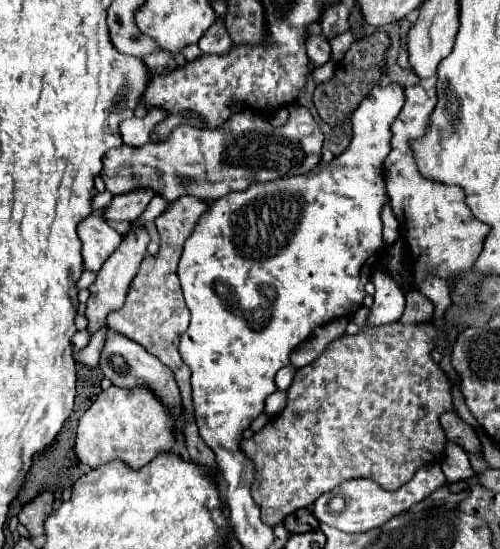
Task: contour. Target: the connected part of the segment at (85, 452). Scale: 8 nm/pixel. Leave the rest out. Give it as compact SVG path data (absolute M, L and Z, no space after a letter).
M110 386L108 390L100 392L96 402L80 418L76 454L80 462L90 468L116 458L124 460L132 468L140 468L156 458L158 452L172 450L172 446L176 444L176 434L176 418L148 386Z

